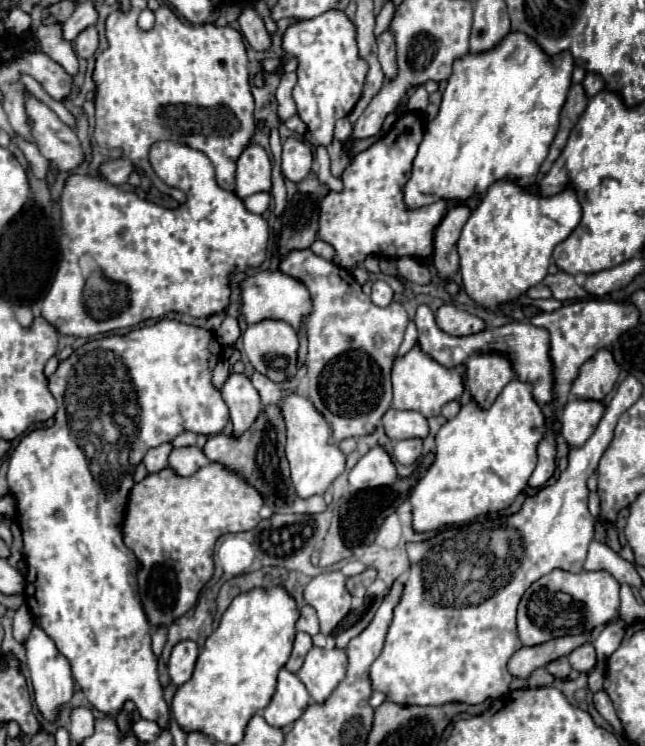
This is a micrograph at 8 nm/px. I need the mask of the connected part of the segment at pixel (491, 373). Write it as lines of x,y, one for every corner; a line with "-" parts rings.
500,353
472,355
466,363
466,387
480,409
488,409
512,379
512,365

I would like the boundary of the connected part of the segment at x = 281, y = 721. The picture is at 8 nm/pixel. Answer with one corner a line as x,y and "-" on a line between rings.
282,667
278,673
276,693
262,715
272,727
288,727
304,713
308,703
310,695
306,685
298,679
296,673
290,673

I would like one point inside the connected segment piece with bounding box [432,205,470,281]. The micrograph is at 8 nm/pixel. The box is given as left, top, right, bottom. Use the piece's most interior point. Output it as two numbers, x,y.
445,258

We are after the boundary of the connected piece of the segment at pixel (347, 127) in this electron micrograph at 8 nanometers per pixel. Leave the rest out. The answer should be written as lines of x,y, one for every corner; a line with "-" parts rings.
340,119
336,123
336,131
334,131
334,139
338,139
340,143
346,143
350,139
350,131
352,131
352,125
348,119

